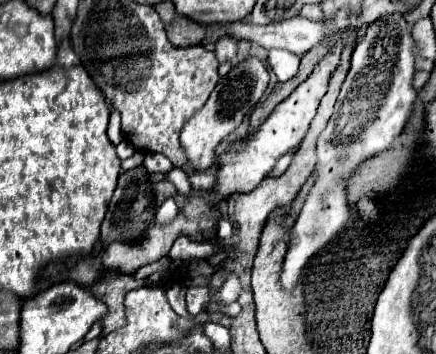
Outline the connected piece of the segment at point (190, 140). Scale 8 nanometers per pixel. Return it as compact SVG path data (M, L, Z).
M246 57L238 63L226 77L218 81L214 91L210 93L206 105L194 113L194 117L182 129L182 149L188 157L188 165L192 171L206 171L216 163L216 147L222 137L230 135L244 119L244 115L258 103L268 85L266 65L258 57Z

